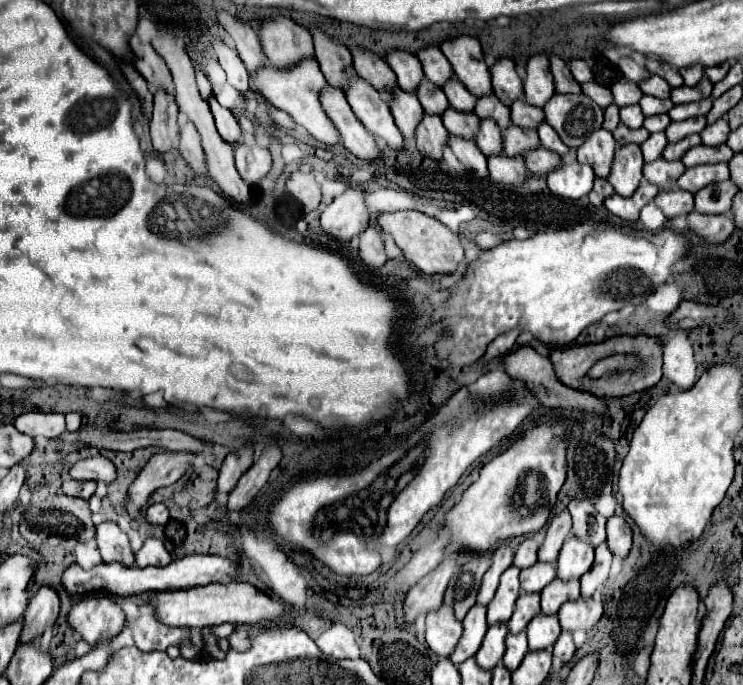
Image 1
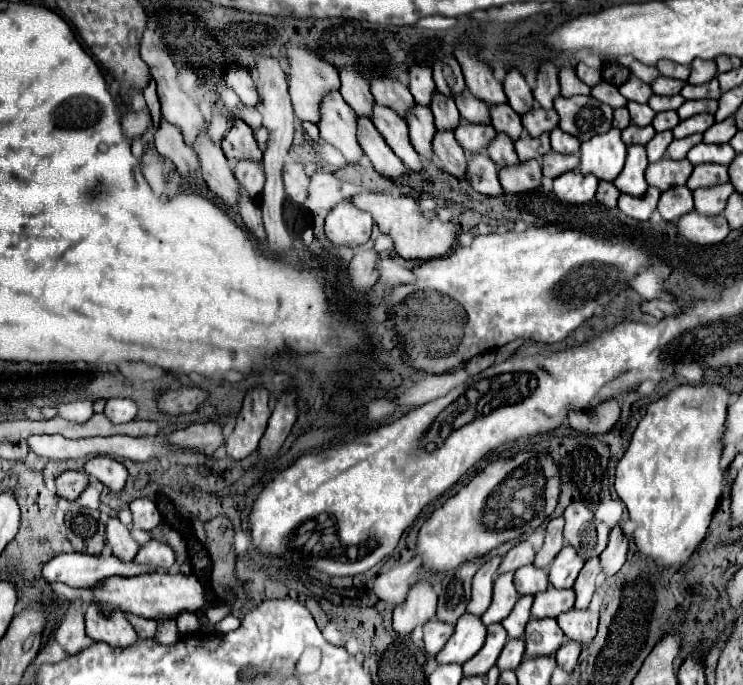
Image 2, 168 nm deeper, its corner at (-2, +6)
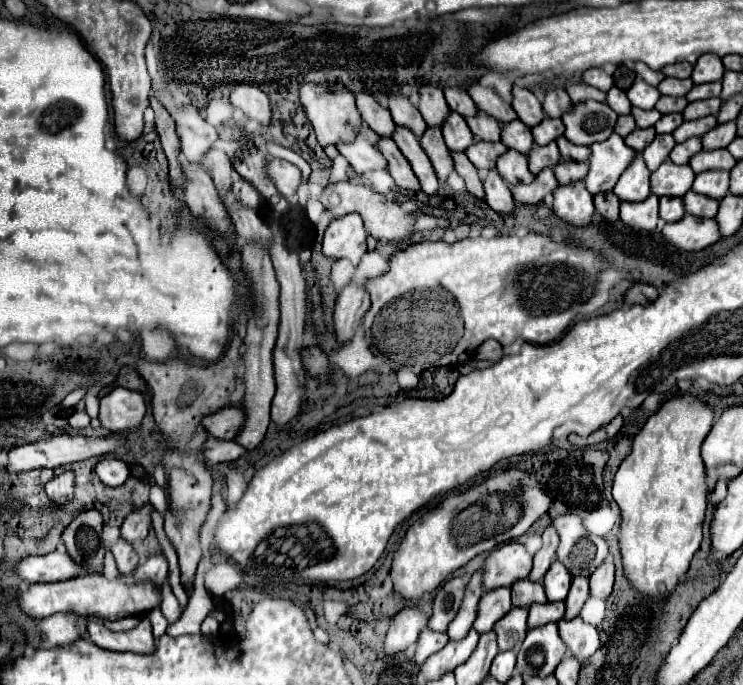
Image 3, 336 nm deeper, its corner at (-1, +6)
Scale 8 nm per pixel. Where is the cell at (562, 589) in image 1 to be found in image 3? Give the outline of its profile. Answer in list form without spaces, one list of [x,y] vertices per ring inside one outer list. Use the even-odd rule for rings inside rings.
[[[546,602],[546,604],[532,604],[528,614],[528,628],[536,628],[548,622],[558,622],[564,618],[566,604],[564,602]]]

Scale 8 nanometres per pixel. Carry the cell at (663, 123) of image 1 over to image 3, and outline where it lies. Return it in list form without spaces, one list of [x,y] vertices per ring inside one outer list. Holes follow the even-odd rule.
[[[664,114],[660,120],[658,120],[658,124],[654,124],[654,128],[656,128],[656,134],[666,134],[666,132],[674,132],[674,128],[678,128],[680,124],[684,122],[684,118],[682,118],[682,114]]]

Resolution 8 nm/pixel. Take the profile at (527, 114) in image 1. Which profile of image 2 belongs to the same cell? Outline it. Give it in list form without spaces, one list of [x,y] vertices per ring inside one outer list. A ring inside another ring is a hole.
[[[535,108],[531,112],[527,112],[527,116],[521,118],[525,130],[531,136],[541,136],[545,132],[551,132],[557,128],[559,124],[559,114],[555,110],[543,110],[543,108]]]

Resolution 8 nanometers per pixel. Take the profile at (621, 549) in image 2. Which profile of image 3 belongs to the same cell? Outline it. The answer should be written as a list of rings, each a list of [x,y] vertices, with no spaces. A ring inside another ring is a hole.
[[[608,556],[590,576],[590,594],[598,598],[608,598],[608,594],[612,592],[612,584],[614,584],[614,562],[612,556]]]

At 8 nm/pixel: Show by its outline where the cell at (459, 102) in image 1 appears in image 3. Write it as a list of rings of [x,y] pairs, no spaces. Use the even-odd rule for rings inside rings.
[[[478,110],[478,116],[468,116],[466,124],[478,140],[500,140],[500,124],[496,120],[490,120],[490,116],[486,116],[482,110]]]

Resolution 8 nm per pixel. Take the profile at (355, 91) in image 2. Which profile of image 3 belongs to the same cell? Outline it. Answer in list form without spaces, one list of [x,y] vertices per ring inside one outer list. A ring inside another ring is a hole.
[[[358,92],[356,94],[356,108],[362,116],[362,120],[380,136],[392,136],[394,132],[394,120],[386,108],[382,108],[370,94]]]

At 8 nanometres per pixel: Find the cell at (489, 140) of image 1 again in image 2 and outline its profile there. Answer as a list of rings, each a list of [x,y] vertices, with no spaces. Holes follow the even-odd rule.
[[[497,134],[497,140],[489,144],[487,148],[491,160],[503,168],[503,166],[513,166],[513,164],[519,164],[519,158],[517,158],[517,152],[515,152],[515,146],[513,146],[513,140],[503,136],[503,134]]]

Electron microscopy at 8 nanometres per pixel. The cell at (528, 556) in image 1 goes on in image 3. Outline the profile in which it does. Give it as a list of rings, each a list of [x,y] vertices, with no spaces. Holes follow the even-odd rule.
[[[506,542],[490,552],[484,564],[486,590],[512,586],[512,582],[526,578],[532,568],[532,556],[520,542]]]

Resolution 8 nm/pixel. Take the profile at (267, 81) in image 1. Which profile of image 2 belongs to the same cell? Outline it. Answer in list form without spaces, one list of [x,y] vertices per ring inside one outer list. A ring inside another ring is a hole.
[[[337,90],[323,98],[323,116],[317,126],[321,130],[321,138],[341,150],[349,164],[361,162],[365,152],[357,142],[357,114],[347,106]]]

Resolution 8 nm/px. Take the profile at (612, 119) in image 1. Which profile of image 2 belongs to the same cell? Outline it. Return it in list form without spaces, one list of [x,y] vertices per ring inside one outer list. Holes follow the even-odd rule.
[[[619,108],[619,110],[615,110],[615,118],[613,118],[613,128],[625,130],[625,128],[627,128],[629,124],[631,124],[631,116],[629,116],[629,110],[627,110],[627,108]]]

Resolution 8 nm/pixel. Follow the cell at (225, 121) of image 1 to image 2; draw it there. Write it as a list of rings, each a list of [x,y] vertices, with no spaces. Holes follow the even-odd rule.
[[[235,120],[229,134],[223,138],[223,152],[229,160],[263,160],[263,152],[253,138],[253,130],[243,120]]]

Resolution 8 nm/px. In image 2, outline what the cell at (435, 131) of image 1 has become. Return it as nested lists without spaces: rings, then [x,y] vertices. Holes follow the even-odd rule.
[[[437,132],[433,140],[433,150],[441,162],[441,166],[455,178],[463,180],[467,174],[467,154],[457,144],[451,132]]]

